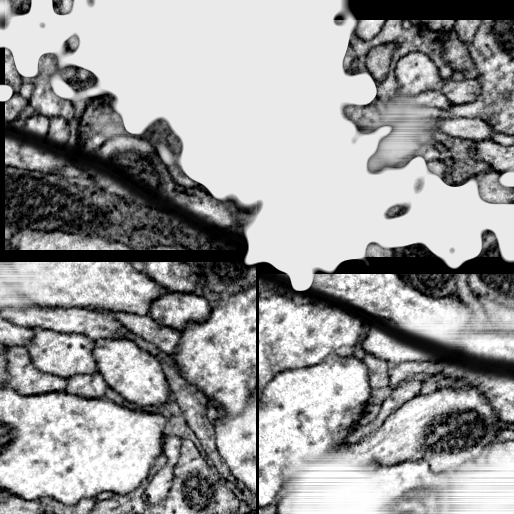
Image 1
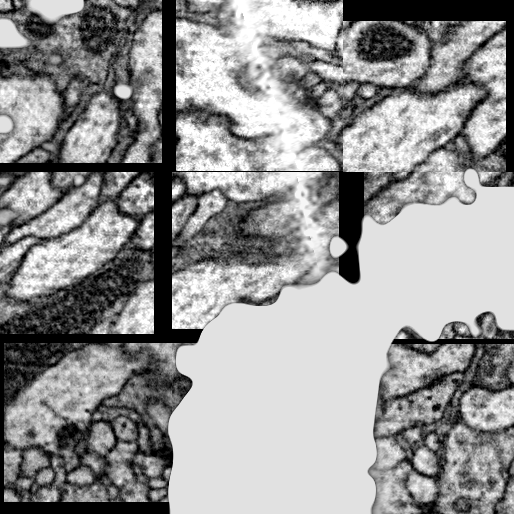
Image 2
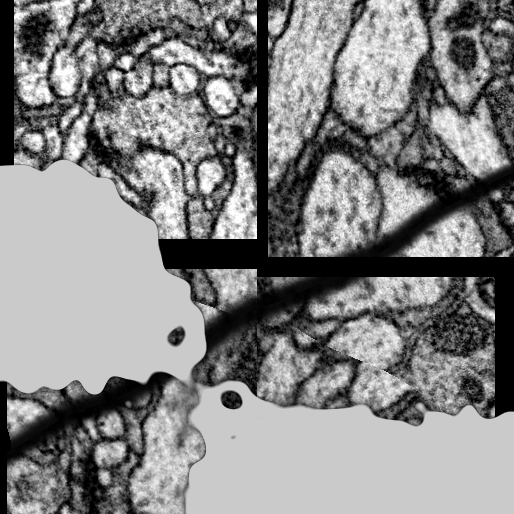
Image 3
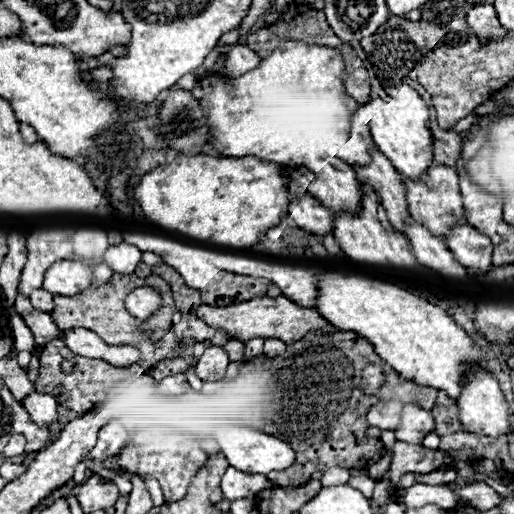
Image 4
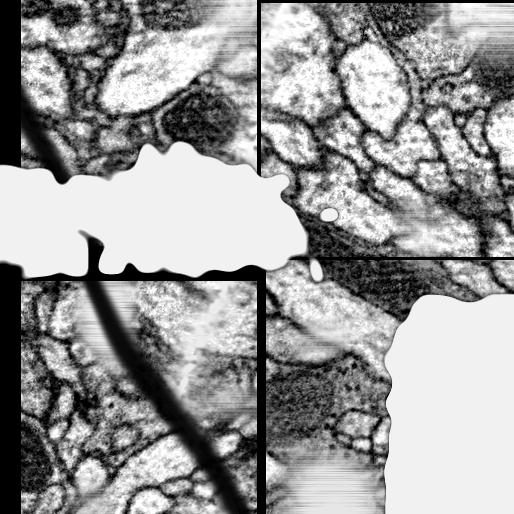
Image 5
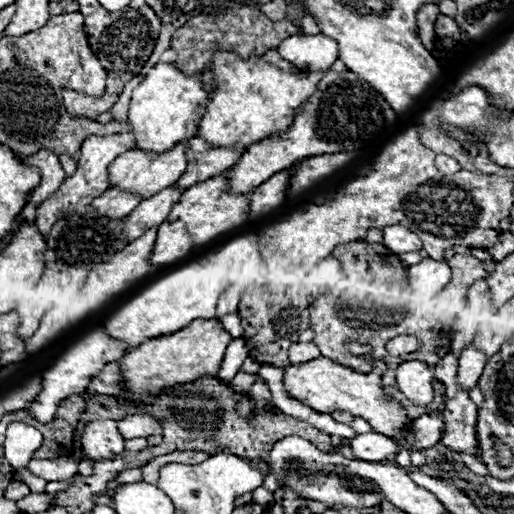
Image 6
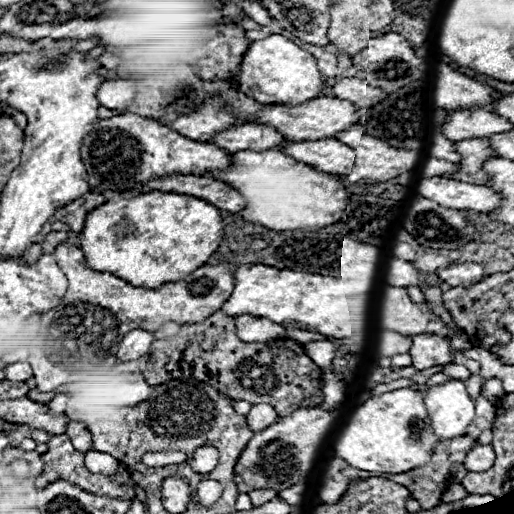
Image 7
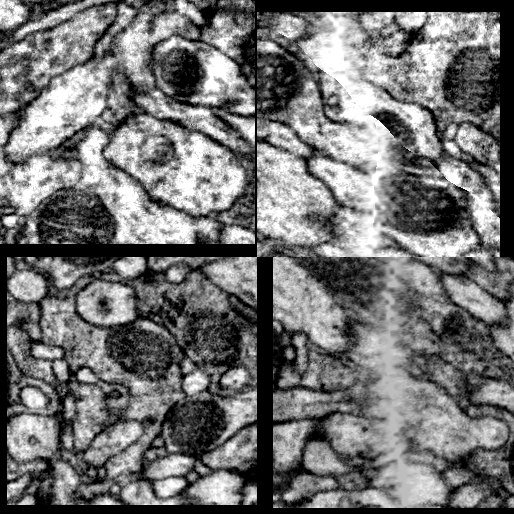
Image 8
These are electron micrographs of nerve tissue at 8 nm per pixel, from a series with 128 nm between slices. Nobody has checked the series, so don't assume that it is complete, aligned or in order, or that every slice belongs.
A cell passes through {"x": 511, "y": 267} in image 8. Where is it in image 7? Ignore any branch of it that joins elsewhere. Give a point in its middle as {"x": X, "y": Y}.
{"x": 473, "y": 152}

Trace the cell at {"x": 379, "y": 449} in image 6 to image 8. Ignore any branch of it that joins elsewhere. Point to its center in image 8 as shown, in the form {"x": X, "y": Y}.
{"x": 173, "y": 486}

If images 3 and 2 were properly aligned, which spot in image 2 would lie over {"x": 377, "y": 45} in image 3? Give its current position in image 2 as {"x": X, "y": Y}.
{"x": 428, "y": 119}

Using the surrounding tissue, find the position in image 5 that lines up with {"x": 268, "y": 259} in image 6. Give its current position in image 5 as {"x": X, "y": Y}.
{"x": 231, "y": 320}

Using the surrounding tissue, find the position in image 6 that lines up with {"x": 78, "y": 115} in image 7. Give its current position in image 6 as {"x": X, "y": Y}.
{"x": 371, "y": 49}

